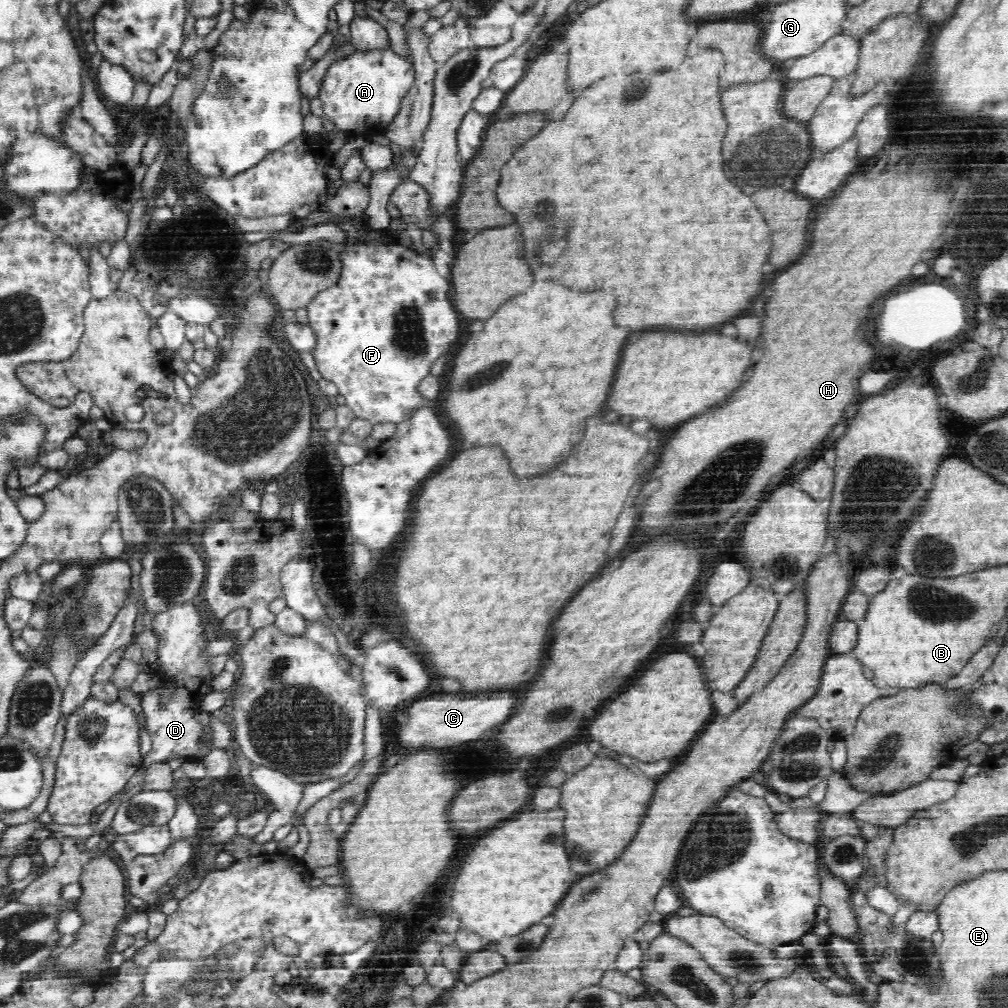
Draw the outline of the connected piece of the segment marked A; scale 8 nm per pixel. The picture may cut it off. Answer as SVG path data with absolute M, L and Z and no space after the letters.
M393 50L358 52L332 64L326 71L324 80L319 86L319 98L325 116L335 124L336 128L350 136L373 137L384 133L392 124L400 110L400 103L415 81L415 68L408 60L404 60Z

